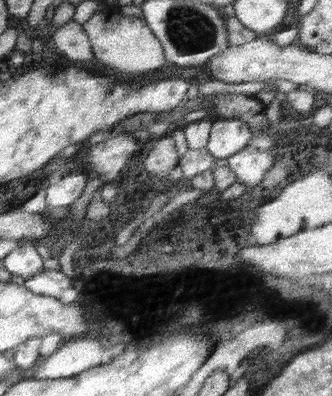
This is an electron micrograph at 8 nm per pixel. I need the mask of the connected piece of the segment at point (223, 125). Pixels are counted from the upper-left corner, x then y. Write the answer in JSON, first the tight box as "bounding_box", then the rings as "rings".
{"bounding_box":[205,118,253,163],"rings":[[[222,118],[211,125],[205,148],[216,161],[222,163],[227,157],[234,156],[246,148],[253,134],[247,122]]]}

